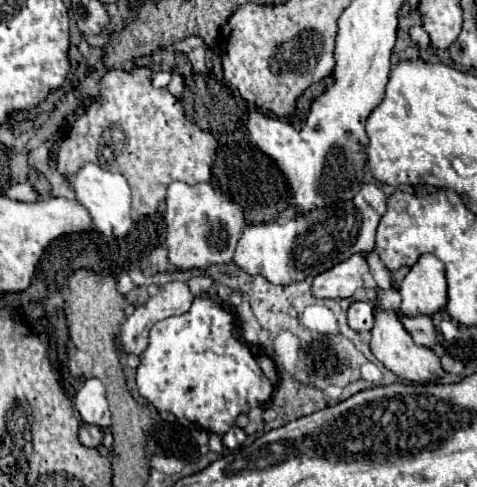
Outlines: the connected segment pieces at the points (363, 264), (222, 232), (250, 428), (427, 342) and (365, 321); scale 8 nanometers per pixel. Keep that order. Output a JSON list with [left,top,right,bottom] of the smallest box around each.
[[313,254,369,298],[167,182,245,270],[245,408,263,436],[395,310,437,348],[347,302,375,330]]

